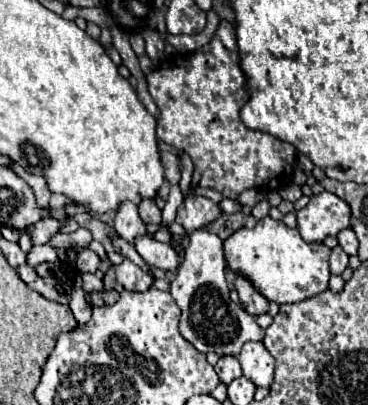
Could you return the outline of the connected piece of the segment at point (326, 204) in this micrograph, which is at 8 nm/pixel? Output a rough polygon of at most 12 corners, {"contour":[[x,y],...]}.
{"contour":[[334,193],[296,211],[306,243],[350,227],[350,207]]}

